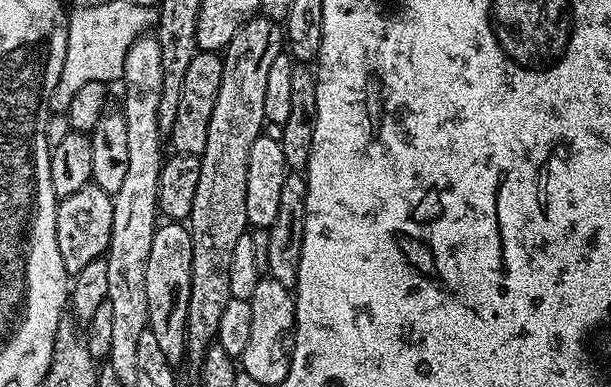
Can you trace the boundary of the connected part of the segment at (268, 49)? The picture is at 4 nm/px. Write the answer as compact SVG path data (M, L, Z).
M256 17L244 23L237 33L229 41L229 45L222 52L223 76L221 77L221 89L217 89L217 101L213 105L213 117L209 117L209 141L205 141L203 154L199 156L201 161L201 178L197 180L197 193L193 197L193 209L189 220L189 230L193 241L193 269L191 270L191 296L189 297L189 313L187 314L187 350L185 352L186 362L192 363L195 369L202 368L203 358L208 349L216 342L221 325L221 313L225 313L225 305L229 305L231 290L229 289L229 265L233 265L233 248L237 245L237 237L248 234L249 224L245 213L245 181L247 180L247 166L249 165L249 145L257 141L257 137L265 131L265 85L269 81L269 69L273 61L281 54L285 47L285 31L276 20Z

